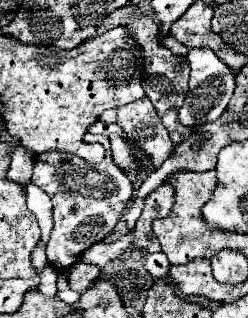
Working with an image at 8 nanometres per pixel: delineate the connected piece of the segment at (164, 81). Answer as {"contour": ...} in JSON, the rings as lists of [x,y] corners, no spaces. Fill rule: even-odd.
{"contour":[[[140,17],[140,19],[134,19],[128,23],[128,31],[132,33],[132,37],[142,45],[144,49],[144,91],[146,91],[146,97],[152,101],[152,105],[156,107],[164,127],[168,129],[170,133],[170,139],[178,145],[182,143],[184,139],[188,139],[194,131],[194,127],[186,127],[178,121],[178,109],[184,105],[184,99],[186,99],[186,93],[188,93],[188,73],[190,73],[190,67],[188,67],[188,61],[184,57],[178,57],[174,55],[170,49],[158,45],[156,39],[150,39],[150,35],[156,35],[158,33],[158,25],[150,19],[150,17]]]}

